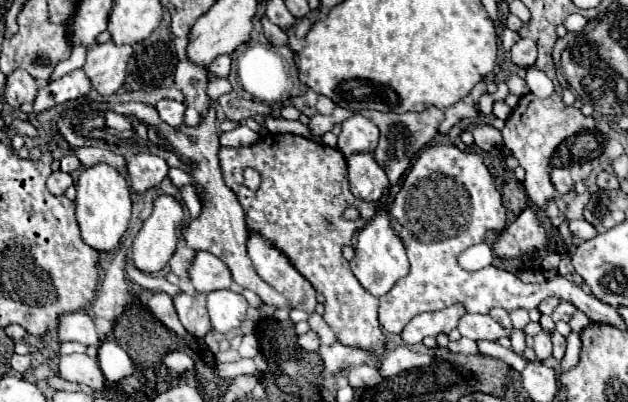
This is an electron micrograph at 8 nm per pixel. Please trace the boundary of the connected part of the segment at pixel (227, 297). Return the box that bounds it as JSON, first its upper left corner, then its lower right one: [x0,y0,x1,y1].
[208,291,248,333]

